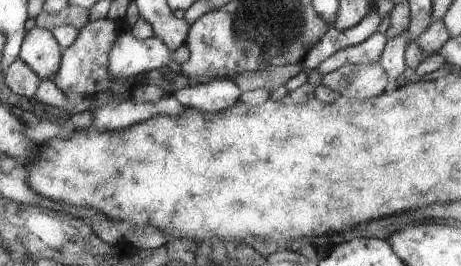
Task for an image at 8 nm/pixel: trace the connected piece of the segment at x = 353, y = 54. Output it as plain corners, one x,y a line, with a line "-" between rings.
375,31
359,44
337,50
322,60
315,68
321,75
327,74
344,64
371,64
378,60
383,52
387,38

